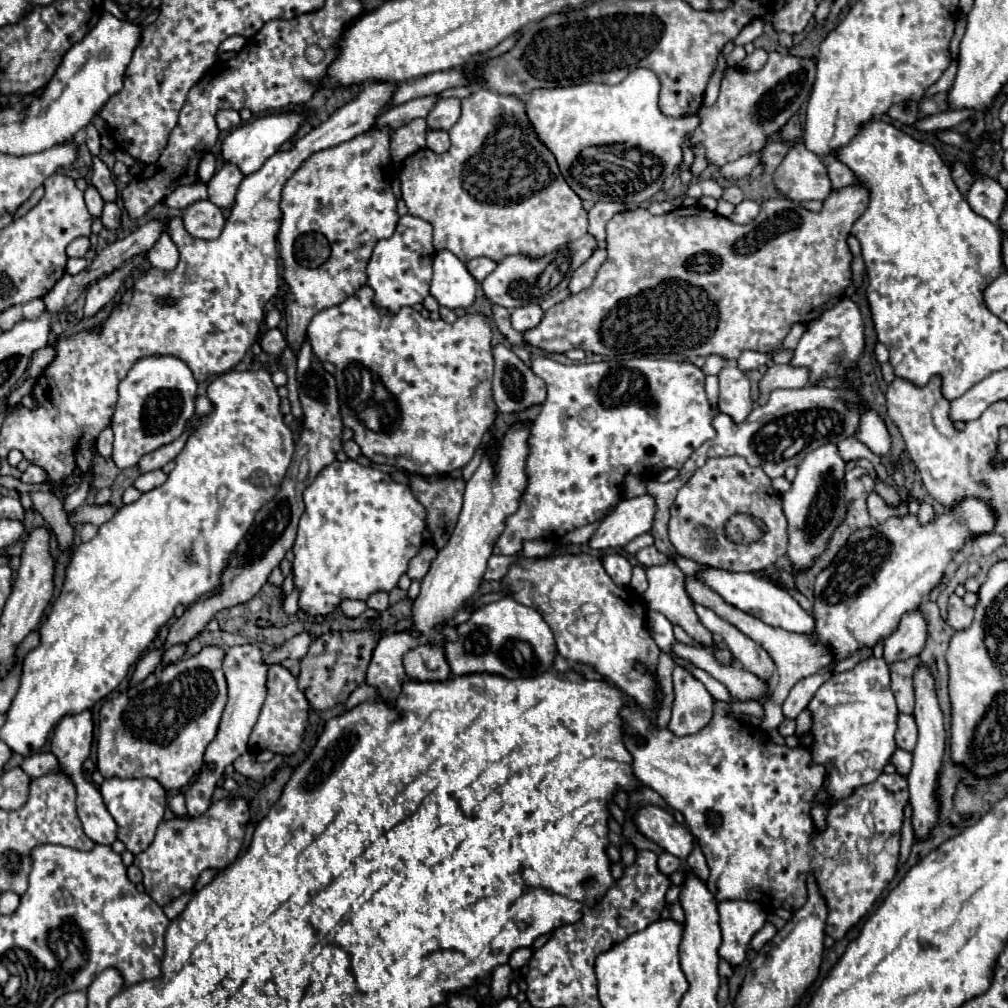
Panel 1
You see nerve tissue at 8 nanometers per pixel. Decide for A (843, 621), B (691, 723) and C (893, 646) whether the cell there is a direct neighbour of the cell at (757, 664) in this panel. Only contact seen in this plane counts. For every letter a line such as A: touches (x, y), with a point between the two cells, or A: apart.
A: apart
B: apart
C: apart

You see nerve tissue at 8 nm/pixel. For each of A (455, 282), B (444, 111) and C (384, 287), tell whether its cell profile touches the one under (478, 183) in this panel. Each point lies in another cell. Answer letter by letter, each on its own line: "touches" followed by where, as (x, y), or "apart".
A: touches (451, 253)
B: touches (459, 116)
C: touches (429, 223)

